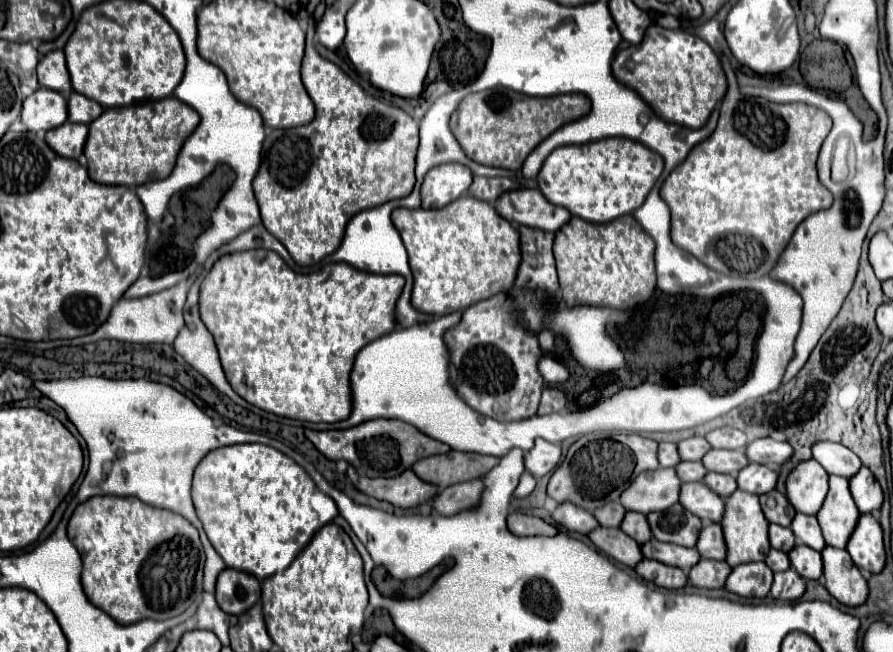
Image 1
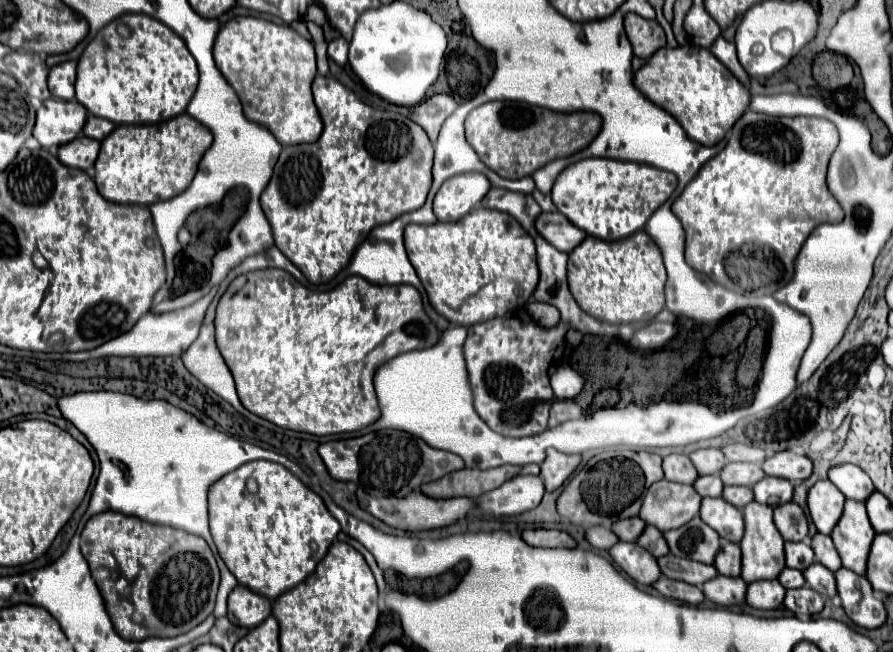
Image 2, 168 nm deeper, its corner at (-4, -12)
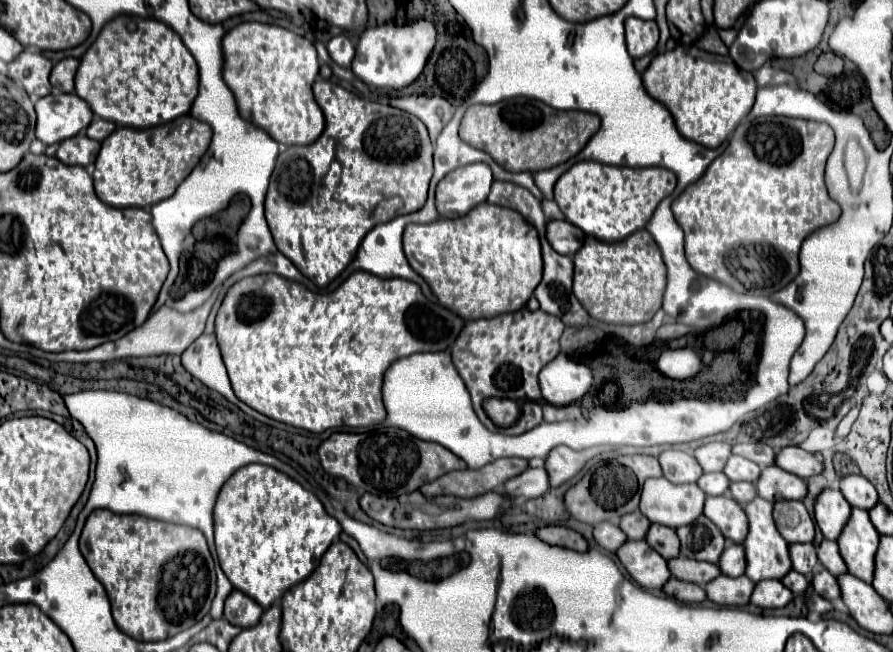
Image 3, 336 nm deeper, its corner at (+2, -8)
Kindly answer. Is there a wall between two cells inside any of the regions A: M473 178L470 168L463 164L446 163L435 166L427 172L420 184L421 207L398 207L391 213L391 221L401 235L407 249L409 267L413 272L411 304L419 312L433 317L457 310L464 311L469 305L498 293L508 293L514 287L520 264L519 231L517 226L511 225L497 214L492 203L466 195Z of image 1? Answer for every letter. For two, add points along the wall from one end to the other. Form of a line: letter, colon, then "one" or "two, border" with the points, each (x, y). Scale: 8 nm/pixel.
A: two, border (465, 195), (461, 195), (441, 207), (420, 208)

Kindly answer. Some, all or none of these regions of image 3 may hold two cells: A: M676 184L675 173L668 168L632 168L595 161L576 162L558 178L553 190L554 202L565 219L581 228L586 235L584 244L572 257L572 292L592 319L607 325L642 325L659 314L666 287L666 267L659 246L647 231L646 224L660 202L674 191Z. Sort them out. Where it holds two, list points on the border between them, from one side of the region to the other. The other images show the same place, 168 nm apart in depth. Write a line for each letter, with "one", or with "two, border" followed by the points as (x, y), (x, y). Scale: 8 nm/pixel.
A: two, border (645, 229), (634, 231), (627, 238), (614, 242), (586, 235)

